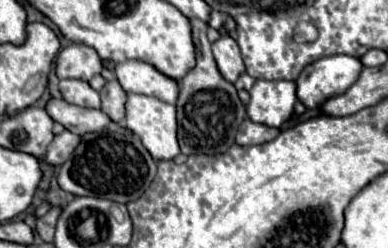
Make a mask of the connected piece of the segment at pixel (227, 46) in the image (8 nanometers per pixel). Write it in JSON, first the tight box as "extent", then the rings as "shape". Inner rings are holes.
{"extent":[212,32,244,82],"shape":[[[222,32],[222,36],[212,44],[212,52],[216,56],[216,64],[218,64],[220,74],[228,82],[236,82],[238,76],[244,72],[242,54],[240,54],[236,40],[230,34]]]}

